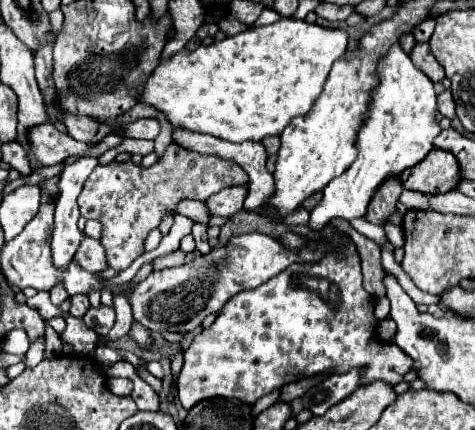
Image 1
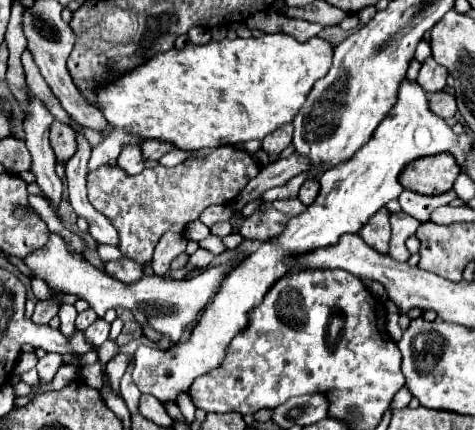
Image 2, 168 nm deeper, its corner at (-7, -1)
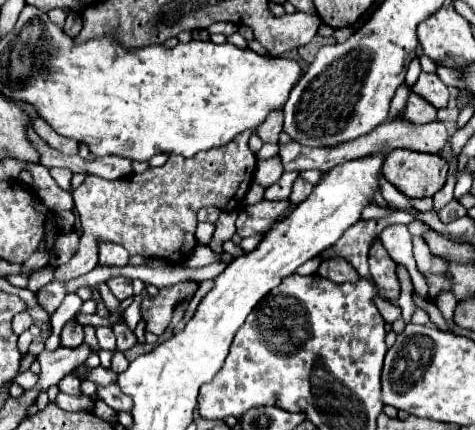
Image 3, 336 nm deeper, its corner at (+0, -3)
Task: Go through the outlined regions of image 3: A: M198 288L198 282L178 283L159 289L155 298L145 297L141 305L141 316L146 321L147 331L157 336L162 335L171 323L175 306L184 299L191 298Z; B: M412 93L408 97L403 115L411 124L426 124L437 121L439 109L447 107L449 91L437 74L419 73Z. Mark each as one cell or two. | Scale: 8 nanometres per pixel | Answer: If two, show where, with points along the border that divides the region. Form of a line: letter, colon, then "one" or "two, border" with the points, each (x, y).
A: one
B: two, border (412, 92), (416, 92), (438, 109)

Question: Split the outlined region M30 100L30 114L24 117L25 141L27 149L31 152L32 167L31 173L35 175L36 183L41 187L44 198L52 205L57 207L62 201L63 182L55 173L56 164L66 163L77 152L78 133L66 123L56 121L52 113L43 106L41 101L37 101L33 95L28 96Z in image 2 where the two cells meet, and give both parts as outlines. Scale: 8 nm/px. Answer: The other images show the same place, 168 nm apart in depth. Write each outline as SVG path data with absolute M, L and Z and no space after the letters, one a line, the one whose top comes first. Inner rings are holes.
M33 95L30 100L30 114L24 117L25 141L27 149L31 152L31 173L35 175L36 183L41 187L44 198L57 207L62 201L63 182L55 173L58 159L50 144L50 126L53 123L53 115L37 101Z
M53 120L50 126L50 144L59 163L66 163L77 152L77 135L70 125Z

